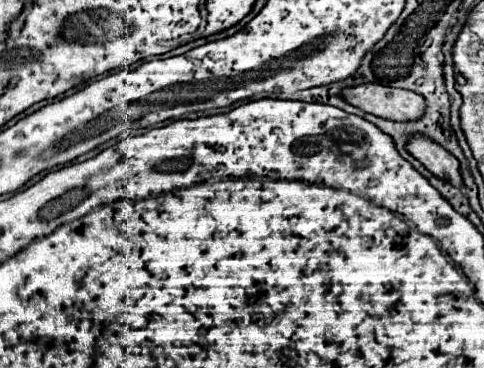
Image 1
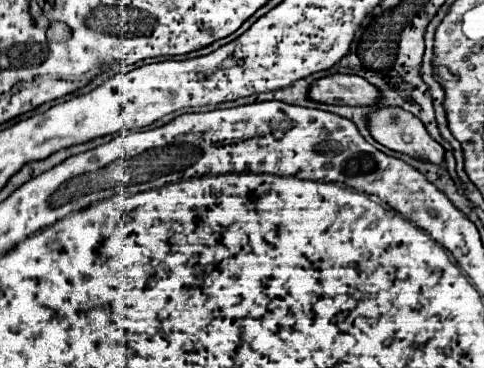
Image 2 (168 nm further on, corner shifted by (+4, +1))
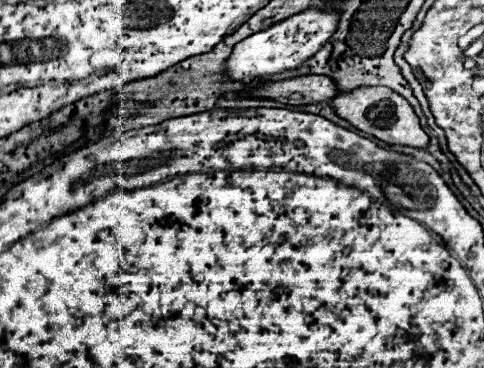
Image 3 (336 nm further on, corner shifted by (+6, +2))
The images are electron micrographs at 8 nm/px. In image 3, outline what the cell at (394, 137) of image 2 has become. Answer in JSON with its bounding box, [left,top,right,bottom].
[333,86,429,150]

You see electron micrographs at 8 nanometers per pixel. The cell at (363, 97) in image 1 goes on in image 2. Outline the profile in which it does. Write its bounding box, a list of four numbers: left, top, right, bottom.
[307,75,375,105]

